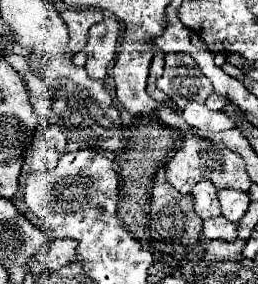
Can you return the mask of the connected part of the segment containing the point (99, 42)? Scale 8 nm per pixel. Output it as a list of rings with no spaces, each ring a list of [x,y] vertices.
[[[106,17],[88,31],[88,45],[84,47],[88,61],[86,71],[92,79],[104,79],[106,69],[116,53],[116,43],[120,37],[120,23]]]

